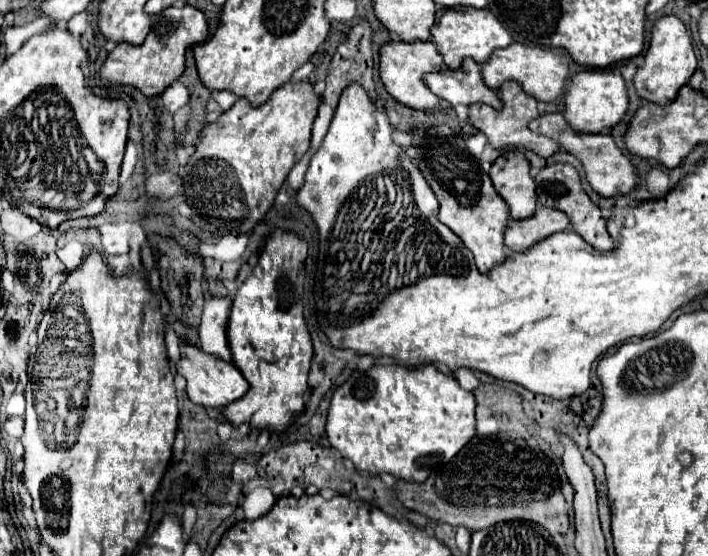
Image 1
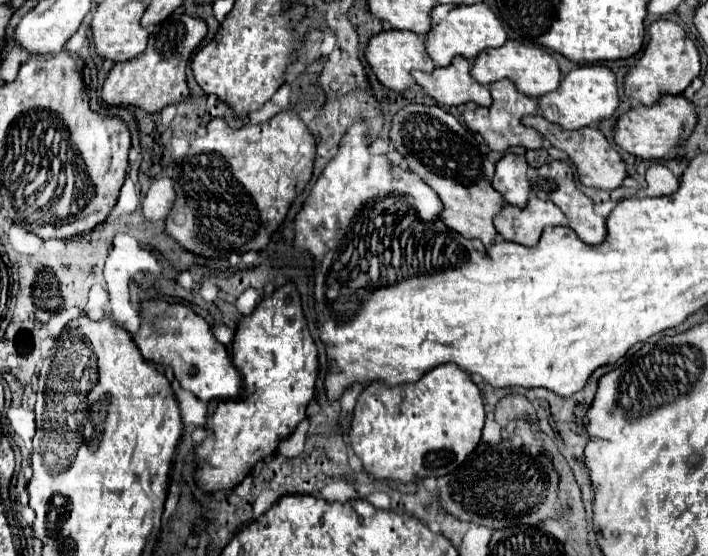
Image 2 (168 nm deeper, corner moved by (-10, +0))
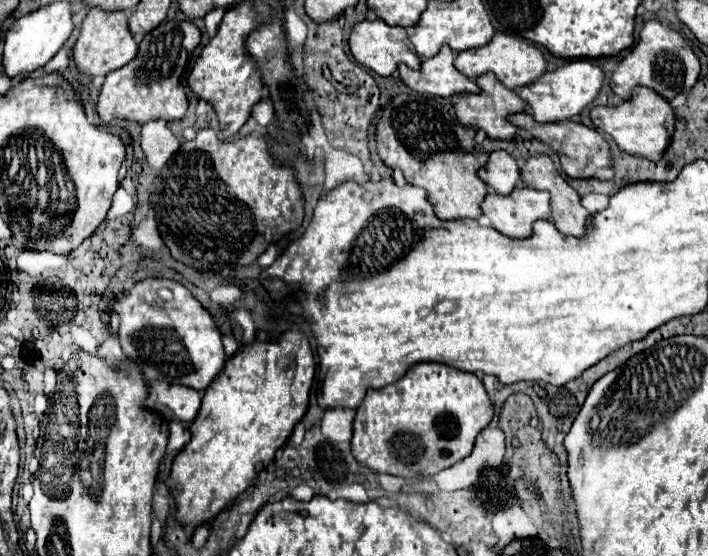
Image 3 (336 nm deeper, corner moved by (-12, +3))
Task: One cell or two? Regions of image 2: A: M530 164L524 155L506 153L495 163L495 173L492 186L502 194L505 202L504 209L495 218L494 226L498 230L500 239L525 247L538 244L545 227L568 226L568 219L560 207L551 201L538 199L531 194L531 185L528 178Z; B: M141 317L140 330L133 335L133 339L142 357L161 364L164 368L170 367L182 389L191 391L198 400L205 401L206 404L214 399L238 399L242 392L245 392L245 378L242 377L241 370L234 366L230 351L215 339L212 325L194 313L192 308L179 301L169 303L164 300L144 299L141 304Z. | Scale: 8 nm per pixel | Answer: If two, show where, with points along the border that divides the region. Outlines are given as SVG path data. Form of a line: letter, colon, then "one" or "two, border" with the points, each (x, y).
A: two, border (532, 195), (523, 208), (508, 203), (505, 204)
B: one

